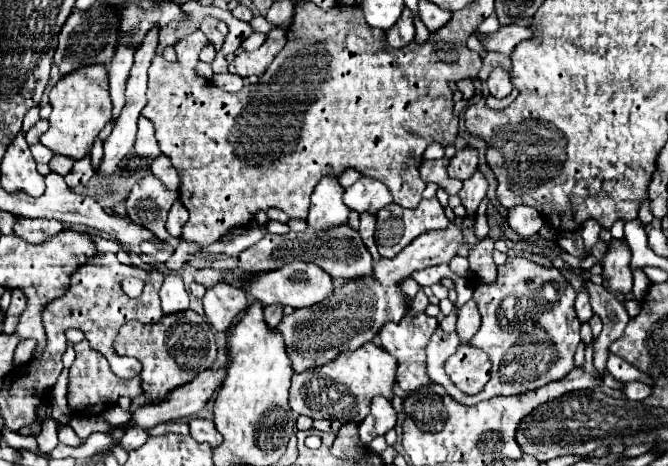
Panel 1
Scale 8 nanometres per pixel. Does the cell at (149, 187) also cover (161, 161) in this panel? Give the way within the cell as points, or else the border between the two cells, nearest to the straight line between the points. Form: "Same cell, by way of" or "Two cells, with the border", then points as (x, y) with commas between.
Two cells, with the border (150, 172), (158, 180), (163, 181), (163, 185), (167, 189), (173, 191), (176, 190)

